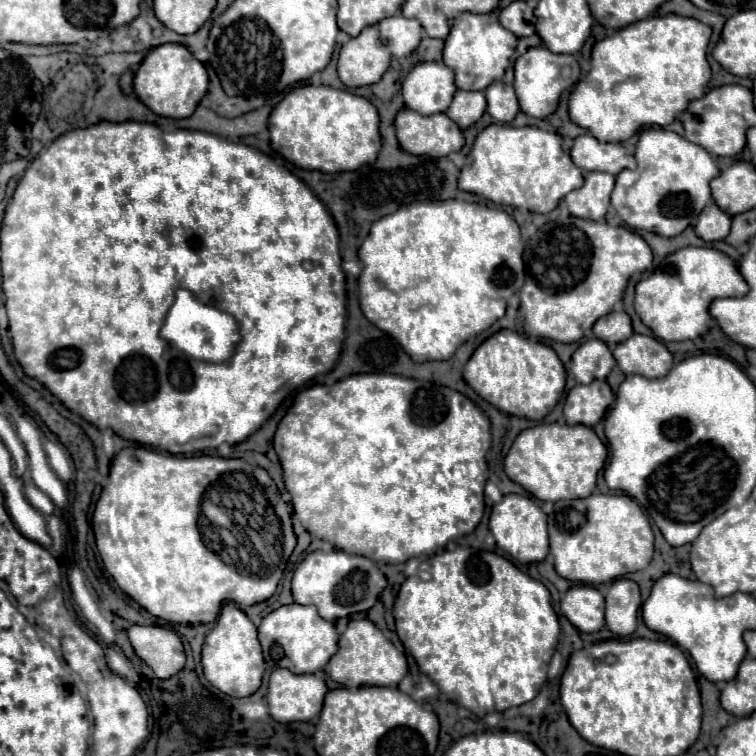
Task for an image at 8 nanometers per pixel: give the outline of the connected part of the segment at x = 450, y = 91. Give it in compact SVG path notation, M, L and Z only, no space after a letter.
M420 62L402 82L402 96L406 108L430 116L446 112L456 94L454 70L444 62Z

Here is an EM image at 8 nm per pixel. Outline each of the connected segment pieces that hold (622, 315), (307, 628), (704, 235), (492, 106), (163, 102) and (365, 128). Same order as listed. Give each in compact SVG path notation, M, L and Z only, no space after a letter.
M610 312L608 316L602 316L594 328L594 336L604 340L610 348L616 346L618 342L624 342L628 336L632 336L632 324L626 312Z
M290 604L280 606L262 618L258 626L258 640L264 650L264 660L274 666L288 668L292 674L314 674L322 670L330 656L336 652L338 632L332 622L318 616L314 606Z
M712 202L704 208L704 212L700 212L694 230L706 242L724 240L730 232L730 222L732 218Z
M494 82L490 84L486 90L486 100L488 100L488 112L492 118L496 118L498 122L512 122L514 116L518 114L518 100L514 94L514 88L510 84L504 82Z
M162 44L152 48L142 60L134 76L134 90L138 98L158 116L188 118L208 90L208 72L200 60L182 44Z
M308 84L288 92L284 100L276 106L276 126L272 110L268 130L272 148L298 168L306 170L358 170L366 164L374 164L380 152L376 108L362 96L350 94L346 90L336 90L330 86Z

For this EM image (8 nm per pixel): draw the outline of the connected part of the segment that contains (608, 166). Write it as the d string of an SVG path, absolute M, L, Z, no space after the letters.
M592 134L578 136L572 146L572 162L582 170L598 170L618 174L624 168L636 168L634 154L630 154L618 142L600 142Z

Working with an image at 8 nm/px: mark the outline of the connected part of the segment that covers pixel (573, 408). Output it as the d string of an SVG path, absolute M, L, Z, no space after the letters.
M606 380L576 384L566 396L564 418L570 426L574 424L596 426L612 402L614 402L614 394Z

